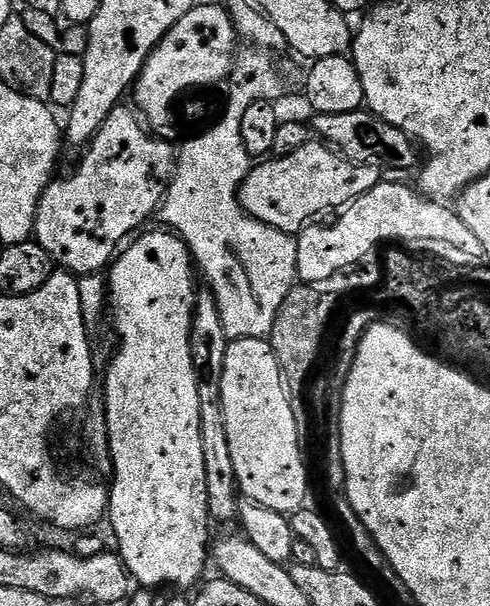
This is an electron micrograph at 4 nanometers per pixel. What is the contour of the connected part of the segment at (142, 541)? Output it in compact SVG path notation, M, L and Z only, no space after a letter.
M170 230L161 231L143 231L134 238L139 240L131 239L108 268L108 320L110 316L118 339L118 349L106 368L104 415L109 463L114 464L114 485L108 488L108 522L118 539L118 555L143 589L158 590L161 584L175 584L178 587L175 589L186 590L182 588L190 588L203 579L202 571L206 564L208 568L208 549L212 544L212 521L204 482L204 445L200 443L200 394L196 391L190 346L196 265L181 236Z

